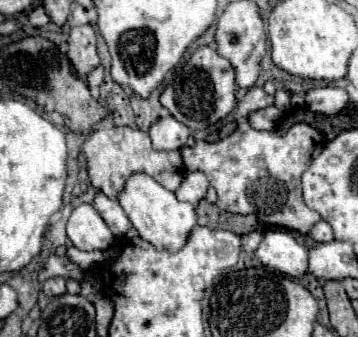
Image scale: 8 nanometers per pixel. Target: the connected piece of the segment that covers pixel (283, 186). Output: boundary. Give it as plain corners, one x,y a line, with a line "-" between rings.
250,87
248,93
238,101
238,105
234,109
234,121
238,123
236,131
232,135
228,135
226,139
222,139
220,143
196,141
194,147
182,147
180,149
182,151
182,161
184,161
186,171
202,171
204,175
208,175
210,185
218,193
216,205
220,209
230,211
230,213
240,213
240,215
254,213
260,223
280,225
280,227
286,227
290,231
308,233
312,229
312,225
316,221
320,221
322,217
314,209
306,207
306,203
302,199
300,179
302,179
302,173
310,167
310,163
316,159
316,155
320,155
326,141
316,129
312,129
306,123
292,125
284,135
280,135
276,131
258,131
258,129
254,129
248,121
248,115
252,111
258,111
258,109
264,109
271,105
274,105
274,95
266,95
262,87

